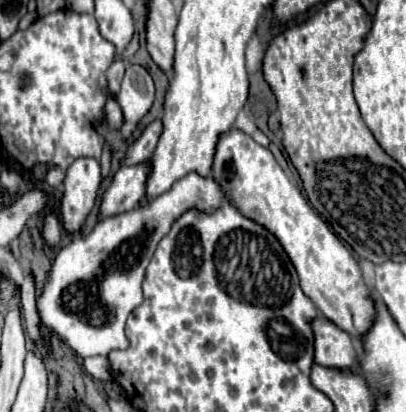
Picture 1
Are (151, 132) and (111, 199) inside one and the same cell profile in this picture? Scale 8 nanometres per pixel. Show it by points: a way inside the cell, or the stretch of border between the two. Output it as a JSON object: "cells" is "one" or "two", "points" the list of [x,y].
{"cells":"two","points":[[119,165],[122,165],[124,167],[134,167],[135,165],[140,165],[148,162]]}

